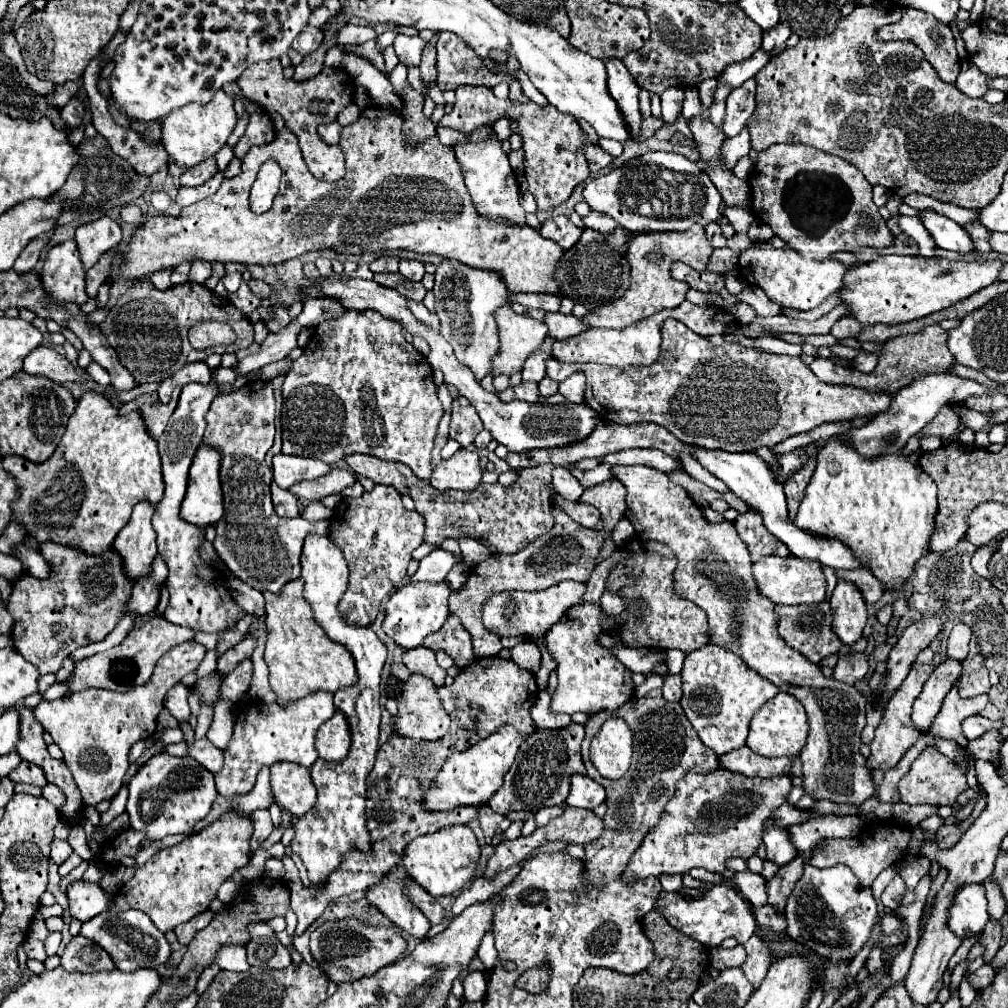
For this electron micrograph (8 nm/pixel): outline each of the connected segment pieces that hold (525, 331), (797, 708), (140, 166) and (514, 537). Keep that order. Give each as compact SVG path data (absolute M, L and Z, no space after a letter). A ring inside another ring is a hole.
M509 306L499 308L495 320L499 326L499 352L491 358L491 374L519 374L523 372L525 360L543 346L547 326L531 316L515 314Z
M779 692L775 698L765 702L761 706L761 710L753 716L747 746L755 754L769 756L769 758L797 756L799 750L803 748L805 740L807 740L807 716L805 716L803 704L795 696L791 696L787 692Z
M119 32L119 34L115 34L115 38L107 44L107 50L89 62L89 66L87 66L85 74L83 74L83 84L85 84L87 96L89 96L89 100L91 100L93 126L97 128L97 132L99 132L99 134L103 134L103 136L107 138L107 142L109 142L111 150L113 150L115 154L119 154L121 158L129 160L129 162L131 162L131 166L133 166L139 174L153 174L153 172L157 172L161 166L167 166L167 164L169 164L169 162L167 162L167 150L163 150L163 146L159 146L159 144L155 144L155 142L143 142L143 138L139 138L139 134L137 134L137 132L133 132L131 128L123 128L123 126L115 124L115 120L111 118L109 110L105 108L105 102L107 102L107 100L105 100L105 98L99 94L99 90L97 90L99 66L101 66L101 62L103 62L103 60L109 60L109 58L113 56L115 48L123 42L123 38L125 38L125 34L121 34L121 32Z
M367 454L347 456L345 462L357 474L371 478L375 484L391 484L399 490L399 494L409 494L415 502L419 514L425 516L425 542L441 546L445 538L471 536L485 544L493 554L515 554L523 550L535 538L547 534L553 528L551 516L551 470L555 466L543 464L535 468L523 468L519 472L519 480L513 486L495 484L479 484L471 492L459 490L435 490L429 482L415 478L413 470L403 462L387 462Z

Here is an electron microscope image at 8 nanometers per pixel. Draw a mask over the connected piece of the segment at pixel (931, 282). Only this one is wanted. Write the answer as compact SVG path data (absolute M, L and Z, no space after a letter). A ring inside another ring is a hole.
M879 256L875 262L851 268L845 274L843 302L851 306L851 316L861 324L899 324L927 314L939 312L987 286L997 282L1001 260L971 260L971 258L923 258L923 256Z

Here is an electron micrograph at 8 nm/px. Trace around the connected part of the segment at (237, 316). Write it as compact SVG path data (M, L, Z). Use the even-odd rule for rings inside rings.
M151 280L137 282L111 308L107 320L101 322L101 330L115 348L121 364L131 372L137 384L159 384L167 376L181 370L185 364L205 360L207 354L191 348L187 340L187 330L203 320L229 324L237 334L237 340L233 344L235 352L253 344L253 324L247 320L247 316L237 310L229 300L217 296L213 290L197 282L185 282L167 290L155 288Z

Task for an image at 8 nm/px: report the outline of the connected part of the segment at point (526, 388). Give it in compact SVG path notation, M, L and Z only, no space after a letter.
M521 382L519 386L515 386L515 388L507 388L505 392L501 392L499 394L499 398L503 400L503 402L511 402L511 400L523 400L523 402L537 402L539 398L541 398L541 394L539 394L539 386L535 384L535 382Z

